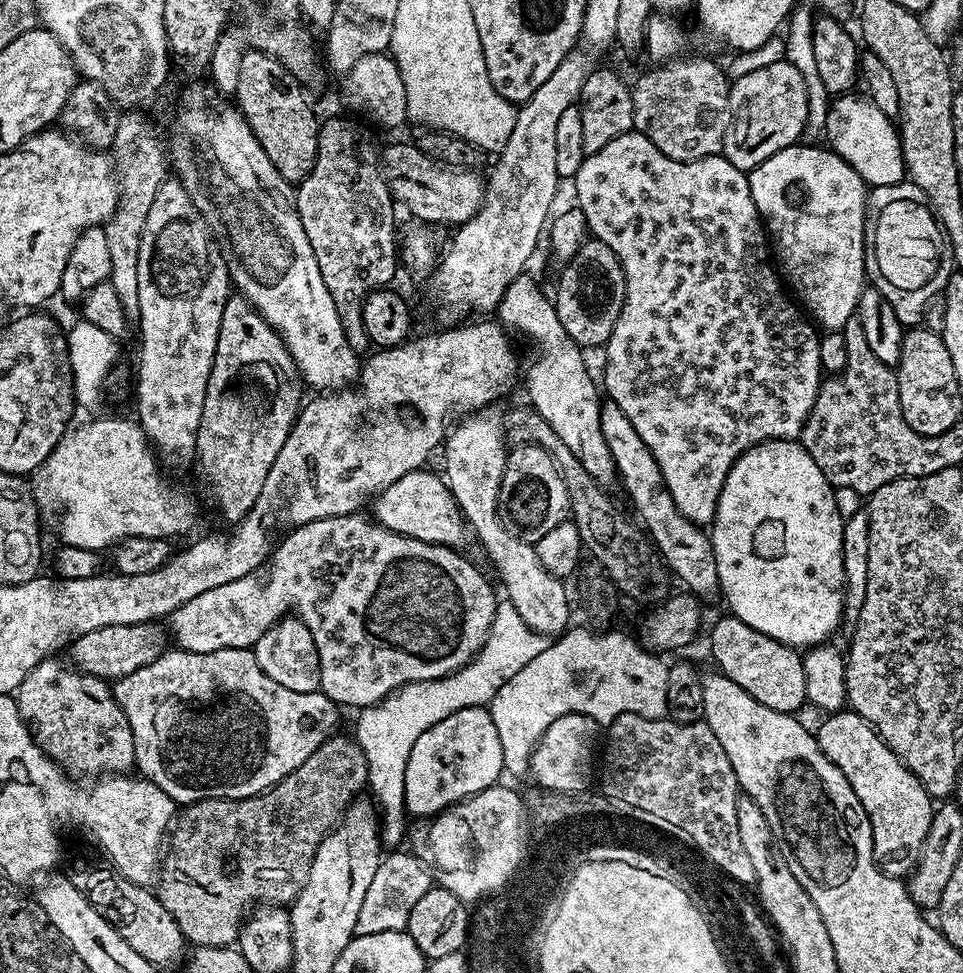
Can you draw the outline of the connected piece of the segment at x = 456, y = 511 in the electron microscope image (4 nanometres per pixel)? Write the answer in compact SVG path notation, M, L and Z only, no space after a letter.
M428 471L411 472L398 478L398 482L386 486L375 497L374 519L377 524L386 526L403 536L459 549L460 543L464 540L464 532L466 536L464 515L460 513L460 507L456 505L447 483L437 473L436 477L434 473Z

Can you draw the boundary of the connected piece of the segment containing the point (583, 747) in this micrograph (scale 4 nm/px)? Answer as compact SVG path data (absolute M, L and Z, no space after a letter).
M577 712L566 714L562 718L558 718L546 730L546 734L542 734L540 743L536 745L532 751L532 763L530 765L531 779L536 779L541 784L541 789L547 790L552 794L577 794L585 791L589 787L588 783L594 780L594 764L592 768L592 759L598 756L598 740L596 744L596 731L598 725L594 718L583 716Z

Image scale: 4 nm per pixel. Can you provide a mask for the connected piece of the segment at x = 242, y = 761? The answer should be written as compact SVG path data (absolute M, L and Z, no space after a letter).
M227 648L206 654L183 650L165 650L149 665L142 666L132 674L126 674L125 677L117 679L111 685L111 690L118 706L122 706L122 710L126 714L126 722L130 722L130 730L134 734L135 767L138 772L140 768L139 775L145 780L154 782L154 786L161 788L171 800L176 801L180 806L196 804L199 800L241 800L256 796L267 788L272 788L278 782L282 782L282 778L286 778L291 772L298 770L298 766L302 766L302 762L306 762L306 758L310 758L310 754L314 754L314 750L318 750L318 746L322 746L322 742L326 742L333 736L339 729L336 727L340 724L341 709L326 693L319 690L299 692L298 690L286 690L286 686L278 686L278 682L274 682L274 678L270 678L270 674L266 674L262 670L262 666L258 666L255 651L247 648Z

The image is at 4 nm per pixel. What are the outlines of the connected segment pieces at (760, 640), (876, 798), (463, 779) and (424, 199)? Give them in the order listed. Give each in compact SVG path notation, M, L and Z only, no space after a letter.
M724 614L712 628L712 656L716 659L715 667L726 678L738 682L762 706L789 714L799 713L799 708L805 707L808 695L804 658L790 645L754 630L754 626L746 626L737 616Z
M841 710L825 715L823 719L820 729L814 732L816 741L822 754L826 754L826 758L830 758L842 774L846 774L846 782L850 782L858 802L862 802L870 818L872 854L877 864L889 876L903 877L910 868L908 855L923 845L930 830L933 797L929 796L922 782L918 782L916 775L897 758L894 750L886 746L866 718L851 710Z
M487 707L460 709L450 714L436 725L430 726L414 743L409 762L405 770L405 806L407 815L427 816L433 818L449 807L472 795L495 785L504 772L502 758L502 741L498 738L498 729L494 726L494 718Z
M415 142L392 144L388 149L385 147L382 152L382 167L385 176L388 177L388 189L392 192L393 201L399 202L401 205L404 203L420 219L417 221L423 222L425 225L462 225L470 218L474 218L474 214L484 202L486 180L483 175L480 177L481 173L479 171L470 168L451 168L450 166L446 166L442 162L438 162L434 158L422 154L422 150Z

